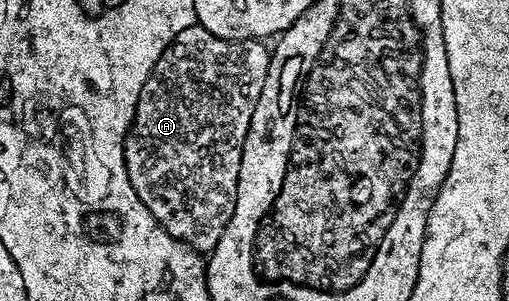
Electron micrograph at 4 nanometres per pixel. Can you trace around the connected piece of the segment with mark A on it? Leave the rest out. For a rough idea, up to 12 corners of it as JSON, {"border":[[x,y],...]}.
{"border":[[183,29],[127,177],[171,237],[223,237],[271,51]]}

